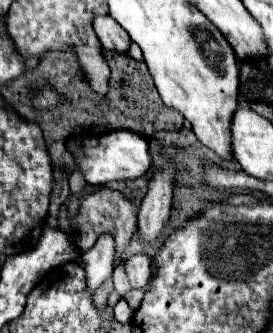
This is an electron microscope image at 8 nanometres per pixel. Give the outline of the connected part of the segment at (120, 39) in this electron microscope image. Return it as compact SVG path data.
M95 16L93 28L95 28L95 34L97 34L99 42L103 44L103 48L119 50L119 52L129 50L131 38L111 16Z

